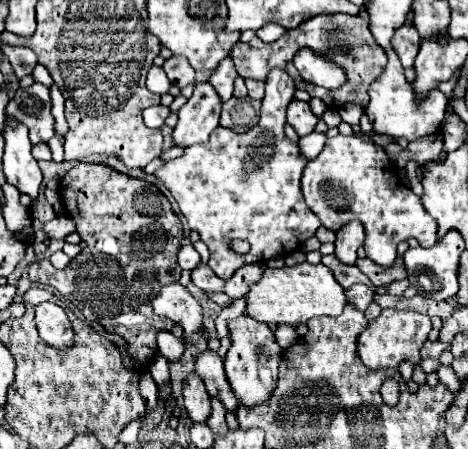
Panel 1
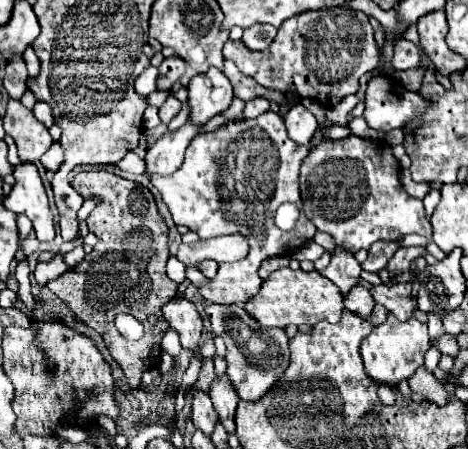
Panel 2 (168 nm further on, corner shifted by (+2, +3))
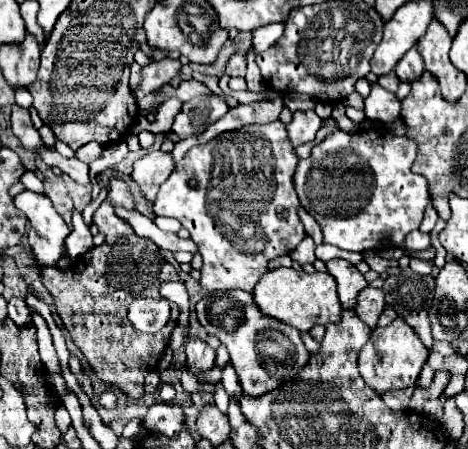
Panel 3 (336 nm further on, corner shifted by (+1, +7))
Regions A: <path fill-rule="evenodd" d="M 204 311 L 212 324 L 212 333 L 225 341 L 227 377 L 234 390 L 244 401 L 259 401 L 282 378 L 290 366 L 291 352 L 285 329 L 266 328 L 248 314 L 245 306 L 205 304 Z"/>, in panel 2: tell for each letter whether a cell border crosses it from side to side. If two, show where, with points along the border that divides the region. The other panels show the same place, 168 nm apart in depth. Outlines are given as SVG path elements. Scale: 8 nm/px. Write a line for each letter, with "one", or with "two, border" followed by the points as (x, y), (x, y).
A: one

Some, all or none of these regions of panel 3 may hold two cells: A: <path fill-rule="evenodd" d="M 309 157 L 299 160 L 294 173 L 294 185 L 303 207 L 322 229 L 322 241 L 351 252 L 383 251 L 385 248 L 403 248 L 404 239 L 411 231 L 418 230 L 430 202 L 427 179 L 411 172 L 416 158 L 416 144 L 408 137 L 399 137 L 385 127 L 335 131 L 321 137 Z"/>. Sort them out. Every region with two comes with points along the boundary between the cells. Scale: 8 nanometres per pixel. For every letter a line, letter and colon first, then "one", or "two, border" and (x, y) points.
A: one

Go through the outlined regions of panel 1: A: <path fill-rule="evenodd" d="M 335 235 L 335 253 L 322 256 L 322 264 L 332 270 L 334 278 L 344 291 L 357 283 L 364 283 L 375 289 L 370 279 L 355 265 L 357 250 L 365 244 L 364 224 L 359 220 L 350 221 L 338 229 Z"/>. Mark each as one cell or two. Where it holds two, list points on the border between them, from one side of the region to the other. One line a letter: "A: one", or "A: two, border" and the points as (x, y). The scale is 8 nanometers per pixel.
A: two, border (335, 252), (335, 255), (346, 265), (354, 265)

